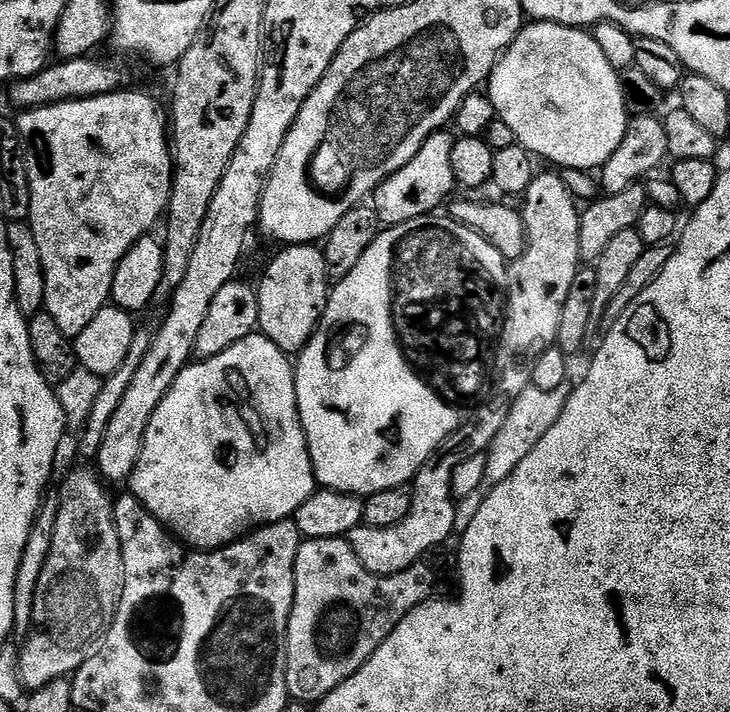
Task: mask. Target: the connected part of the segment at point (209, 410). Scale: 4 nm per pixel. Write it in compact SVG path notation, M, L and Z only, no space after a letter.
M253 334L242 338L242 342L234 342L230 350L222 350L222 354L214 358L189 363L188 367L182 370L182 374L178 374L174 386L170 386L166 398L162 398L158 410L154 410L154 418L150 418L150 426L142 442L142 454L130 477L131 484L131 495L135 496L138 502L142 502L145 510L158 523L163 524L177 540L193 550L225 548L241 536L247 536L257 528L263 528L265 524L277 524L283 520L293 519L298 506L302 506L306 498L315 494L318 485L312 469L312 459L308 453L308 443L304 437L304 428L300 425L300 411L296 401L296 374L289 353L278 350L278 346L274 346L274 342L270 342L270 338L263 334Z

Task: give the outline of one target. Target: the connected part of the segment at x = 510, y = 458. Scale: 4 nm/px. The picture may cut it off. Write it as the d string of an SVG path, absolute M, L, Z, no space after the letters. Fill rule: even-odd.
M565 383L556 387L555 390L538 390L529 386L526 390L522 390L522 394L518 394L513 399L510 414L506 414L506 422L502 422L502 430L498 430L494 442L488 447L486 474L482 477L482 486L478 486L478 490L474 490L474 494L470 494L470 498L461 500L456 505L454 526L457 533L463 534L470 526L470 522L474 522L474 514L478 514L478 506L482 506L482 502L488 497L489 490L501 484L506 478L510 478L514 466L518 466L518 462L522 462L522 458L526 458L526 454L530 454L530 450L534 450L534 446L538 446L538 442L542 442L542 438L550 430L550 426L554 426L554 422L558 422L569 395L570 388Z

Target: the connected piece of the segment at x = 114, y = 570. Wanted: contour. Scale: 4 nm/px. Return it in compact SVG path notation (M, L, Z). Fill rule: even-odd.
M91 467L88 468L74 469L60 484L58 522L54 522L50 554L46 558L46 566L42 566L42 574L38 578L36 593L30 605L28 637L24 640L24 649L21 650L20 656L18 652L20 683L28 690L44 688L50 682L71 677L84 665L94 645L103 637L116 616L116 603L120 601L124 567L118 530L114 526L112 513L114 500L111 495L108 497L109 489L102 483L101 477Z

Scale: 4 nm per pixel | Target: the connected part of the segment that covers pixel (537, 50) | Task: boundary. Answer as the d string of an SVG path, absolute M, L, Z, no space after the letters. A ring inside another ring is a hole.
M545 20L525 23L514 38L514 42L504 51L503 56L497 60L491 76L486 81L486 94L492 100L499 123L504 123L516 135L513 136L515 143L521 144L523 148L532 153L533 157L540 159L541 156L542 159L549 160L552 164L561 164L564 168L599 169L610 158L610 154L614 154L614 150L618 150L618 145L622 143L622 138L628 129L630 113L622 94L620 72L612 65L610 58L606 58L606 54L602 54L602 46L598 46L595 35L580 26L555 24Z

